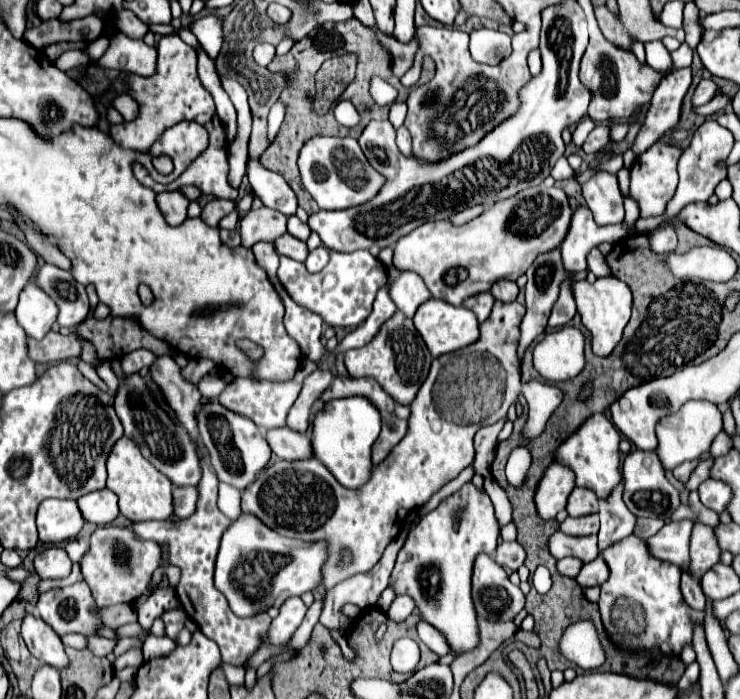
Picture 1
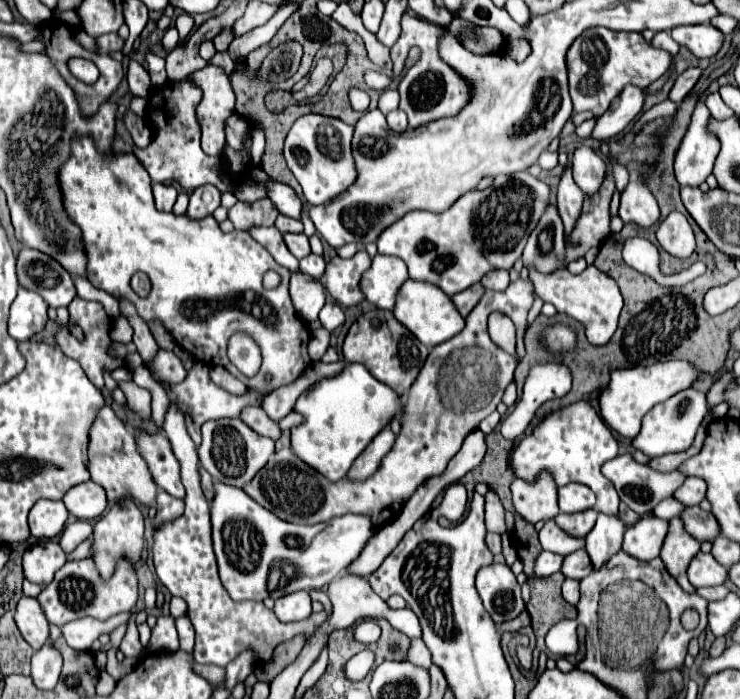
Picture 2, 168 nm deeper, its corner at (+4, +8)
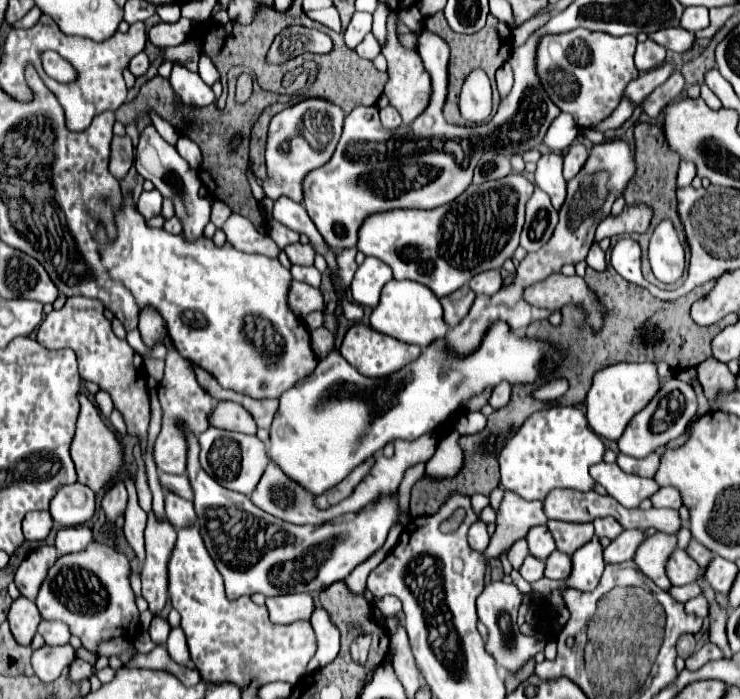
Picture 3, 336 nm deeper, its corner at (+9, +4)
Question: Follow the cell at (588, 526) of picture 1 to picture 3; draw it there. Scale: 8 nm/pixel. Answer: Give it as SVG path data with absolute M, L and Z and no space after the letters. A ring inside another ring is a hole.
M548 520L546 522L554 542L556 550L564 554L574 554L578 548L588 544L594 536L594 526L592 524L570 524L570 522L558 522L558 520Z

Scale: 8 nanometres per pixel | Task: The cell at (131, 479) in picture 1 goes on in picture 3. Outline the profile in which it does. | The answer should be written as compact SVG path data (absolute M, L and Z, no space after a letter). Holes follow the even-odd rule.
M84 392L78 394L78 402L80 402L80 414L76 424L76 434L70 444L70 456L78 472L78 482L92 488L94 492L100 492L112 480L112 474L122 468L122 446L116 434L104 424L98 408L88 400Z

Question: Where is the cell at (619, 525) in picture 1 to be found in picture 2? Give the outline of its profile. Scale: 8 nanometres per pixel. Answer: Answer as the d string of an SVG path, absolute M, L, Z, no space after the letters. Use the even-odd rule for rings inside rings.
M599 514L597 524L593 526L593 530L585 536L585 550L595 566L595 570L609 560L615 552L621 550L621 542L623 542L623 532L625 532L625 524L619 516L607 516L607 514Z

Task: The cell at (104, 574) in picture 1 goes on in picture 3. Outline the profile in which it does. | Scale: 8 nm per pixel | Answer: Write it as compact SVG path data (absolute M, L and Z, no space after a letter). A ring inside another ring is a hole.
M122 480L114 482L114 484L106 490L106 494L104 494L104 498L102 498L102 508L104 508L104 512L106 512L106 518L114 522L118 514L124 514L124 510L126 510L126 500L128 500L128 494L126 494L124 482L122 482Z

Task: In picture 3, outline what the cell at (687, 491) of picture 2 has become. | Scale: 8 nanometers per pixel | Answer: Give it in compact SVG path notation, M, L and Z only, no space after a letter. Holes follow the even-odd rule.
M660 488L658 492L654 492L654 498L652 498L652 506L654 508L674 508L678 510L682 506L682 498L680 498L680 492L676 488Z

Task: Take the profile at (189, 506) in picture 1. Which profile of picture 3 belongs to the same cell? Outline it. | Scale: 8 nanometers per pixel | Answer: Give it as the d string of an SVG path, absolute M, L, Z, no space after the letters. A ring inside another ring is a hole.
M150 512L146 526L146 562L142 566L142 596L146 598L148 610L152 614L158 614L168 600L166 564L174 544L176 530L170 528L168 520L158 522Z

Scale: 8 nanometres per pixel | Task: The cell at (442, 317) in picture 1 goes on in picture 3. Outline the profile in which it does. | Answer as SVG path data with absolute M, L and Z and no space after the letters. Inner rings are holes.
M390 280L382 288L380 302L376 308L372 308L370 314L370 326L396 340L418 344L420 348L426 348L434 340L442 340L442 336L446 336L448 332L448 326L442 318L442 306L434 296L434 292L430 292L430 288L426 288L424 284L416 284L408 280L406 282Z

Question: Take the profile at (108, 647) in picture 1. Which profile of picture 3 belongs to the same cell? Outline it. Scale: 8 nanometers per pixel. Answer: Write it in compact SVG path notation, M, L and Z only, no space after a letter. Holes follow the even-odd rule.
M42 620L38 626L38 632L44 636L46 644L52 644L52 646L68 644L68 640L70 640L70 632L68 632L66 624L62 624L60 620L54 620L54 622Z

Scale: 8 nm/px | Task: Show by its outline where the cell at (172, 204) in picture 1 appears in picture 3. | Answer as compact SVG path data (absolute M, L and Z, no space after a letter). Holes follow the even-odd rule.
M158 190L142 192L138 198L138 212L148 220L152 216L158 216L162 208L162 194Z

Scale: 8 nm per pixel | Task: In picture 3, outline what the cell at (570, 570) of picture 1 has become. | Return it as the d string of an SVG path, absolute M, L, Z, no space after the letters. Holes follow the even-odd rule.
M526 556L524 564L518 568L518 572L522 574L522 578L526 582L536 582L536 580L540 580L544 576L544 562L534 558L534 556Z

